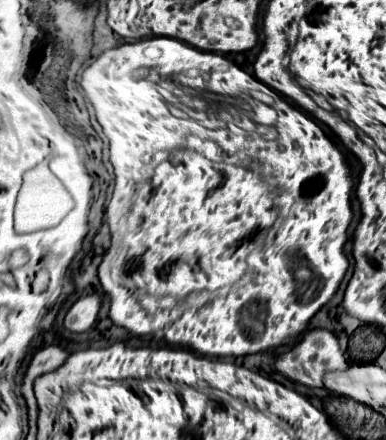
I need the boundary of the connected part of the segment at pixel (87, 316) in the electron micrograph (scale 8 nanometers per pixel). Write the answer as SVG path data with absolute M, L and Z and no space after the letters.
M88 295L82 297L80 301L76 301L72 305L72 309L66 313L64 319L64 327L72 333L84 333L92 327L92 323L96 321L100 309L100 297L98 295Z

